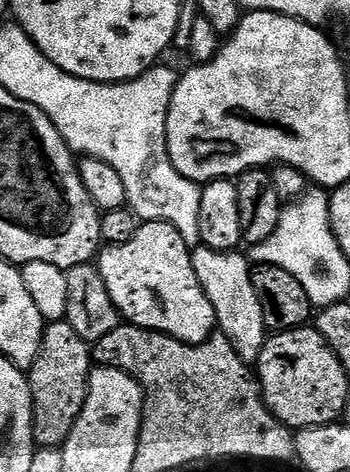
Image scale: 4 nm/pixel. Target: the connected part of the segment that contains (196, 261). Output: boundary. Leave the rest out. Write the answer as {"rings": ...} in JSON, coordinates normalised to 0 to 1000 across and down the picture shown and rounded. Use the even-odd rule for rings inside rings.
{"rings":[[[574,519],[549,530],[549,557],[566,585],[566,602],[577,602],[611,653],[626,706],[637,708],[646,720],[657,720],[657,729],[697,767],[740,769],[743,748],[771,708],[754,695],[749,636],[737,636],[737,619],[726,619],[723,557],[706,555],[674,530],[614,530]]]}

